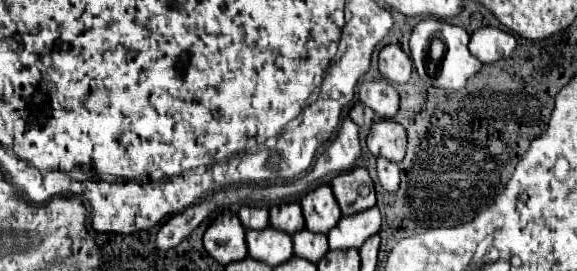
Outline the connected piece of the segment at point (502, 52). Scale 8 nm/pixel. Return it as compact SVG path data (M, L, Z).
M482 26L470 34L468 48L482 64L492 64L500 58L508 58L514 52L516 38L500 28Z

